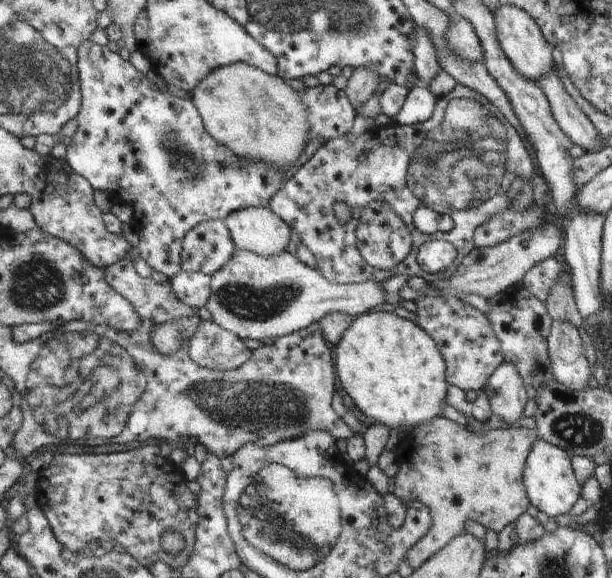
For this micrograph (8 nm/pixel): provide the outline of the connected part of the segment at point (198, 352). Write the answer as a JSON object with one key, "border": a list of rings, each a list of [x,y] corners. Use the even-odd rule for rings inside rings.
{"border":[[[203,321],[187,345],[195,363],[218,372],[239,369],[251,356],[238,335],[213,321]]]}

